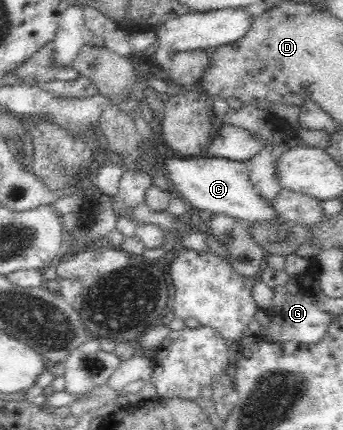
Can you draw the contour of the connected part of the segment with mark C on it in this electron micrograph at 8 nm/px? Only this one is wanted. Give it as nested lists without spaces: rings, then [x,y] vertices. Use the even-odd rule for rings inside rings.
[[[205,155],[194,157],[172,157],[167,158],[164,166],[166,175],[171,180],[172,192],[175,196],[180,194],[181,198],[189,201],[194,205],[196,211],[209,210],[213,214],[227,214],[242,222],[270,222],[270,220],[281,220],[276,215],[274,207],[271,203],[266,203],[264,199],[260,199],[260,195],[256,193],[252,181],[250,181],[250,173],[246,169],[246,162],[228,160],[224,158],[208,157]]]

